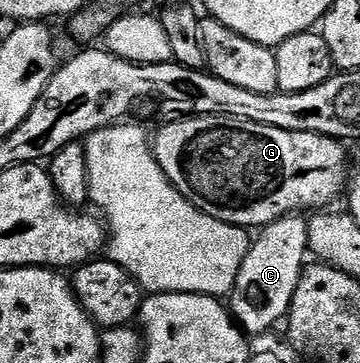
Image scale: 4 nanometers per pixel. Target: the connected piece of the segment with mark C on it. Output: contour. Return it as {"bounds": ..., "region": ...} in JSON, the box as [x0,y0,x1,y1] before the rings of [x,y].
{"bounds":[229,215,308,336],"region":[[[302,215],[283,216],[258,229],[251,249],[245,254],[245,262],[241,262],[241,270],[237,270],[229,297],[229,311],[244,333],[259,336],[291,311],[293,294],[308,256],[307,220]]]}

